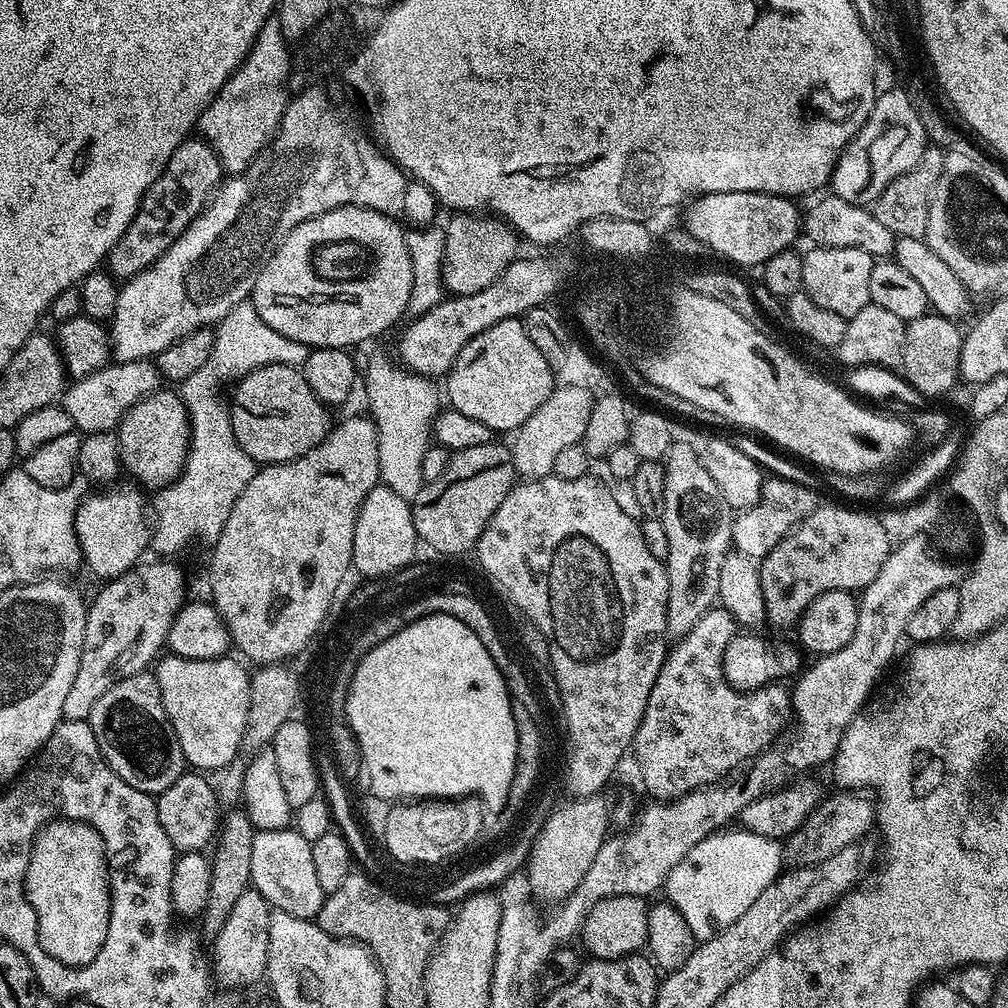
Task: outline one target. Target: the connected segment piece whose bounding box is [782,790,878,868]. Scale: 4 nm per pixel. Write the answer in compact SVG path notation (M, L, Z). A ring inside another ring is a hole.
M836 790L836 793L821 800L820 804L795 834L782 844L782 860L792 868L805 868L811 864L822 862L847 844L863 841L868 831L873 831L874 821L878 816L878 808L871 795L860 790Z

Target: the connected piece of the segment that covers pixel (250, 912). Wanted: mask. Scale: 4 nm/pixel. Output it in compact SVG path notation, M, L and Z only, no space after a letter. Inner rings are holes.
M249 886L242 894L238 894L238 902L230 909L230 918L226 918L226 926L215 933L216 945L210 948L210 958L217 976L226 984L252 984L255 980L263 981L268 971L268 951L270 950L270 918L273 909L262 898L262 894Z

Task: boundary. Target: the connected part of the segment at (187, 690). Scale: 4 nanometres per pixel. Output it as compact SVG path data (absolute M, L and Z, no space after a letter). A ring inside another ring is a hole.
M168 654L155 665L156 681L162 690L162 706L168 715L172 733L178 738L184 759L193 769L225 768L240 752L242 734L246 730L246 718L250 710L252 677L249 669L244 669L238 661L232 659L231 655L227 655L219 660L191 660Z

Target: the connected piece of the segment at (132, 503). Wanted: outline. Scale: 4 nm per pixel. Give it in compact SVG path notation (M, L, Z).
M120 483L93 491L76 507L76 537L80 543L80 555L96 576L136 567L141 563L143 556L140 555L150 548L150 508L144 505L145 493L135 483Z

